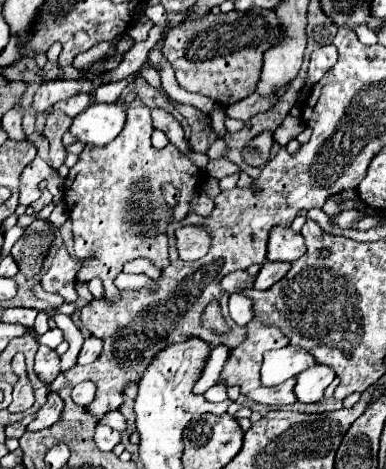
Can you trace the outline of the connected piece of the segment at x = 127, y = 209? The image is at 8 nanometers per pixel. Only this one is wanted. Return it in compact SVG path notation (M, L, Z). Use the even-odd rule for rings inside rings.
M127 106L127 122L123 132L107 146L85 146L79 162L65 178L65 206L71 208L73 222L73 252L87 264L77 272L79 282L99 278L105 286L105 298L117 302L121 292L115 286L123 264L135 258L149 258L157 268L169 266L167 226L179 222L189 212L189 198L201 186L203 176L193 162L173 144L163 150L151 146L151 112L147 106ZM151 180L155 180L151 184ZM163 184L173 184L181 196L175 208L169 208L163 194Z

